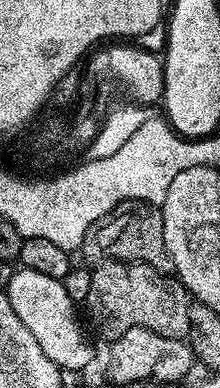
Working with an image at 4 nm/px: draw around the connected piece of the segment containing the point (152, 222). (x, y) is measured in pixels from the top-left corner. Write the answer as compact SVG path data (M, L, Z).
M142 202L112 211L102 220L95 221L83 236L81 255L91 266L98 266L109 260L129 260L150 264L164 274L174 273L175 270L163 241L163 213L158 207Z

